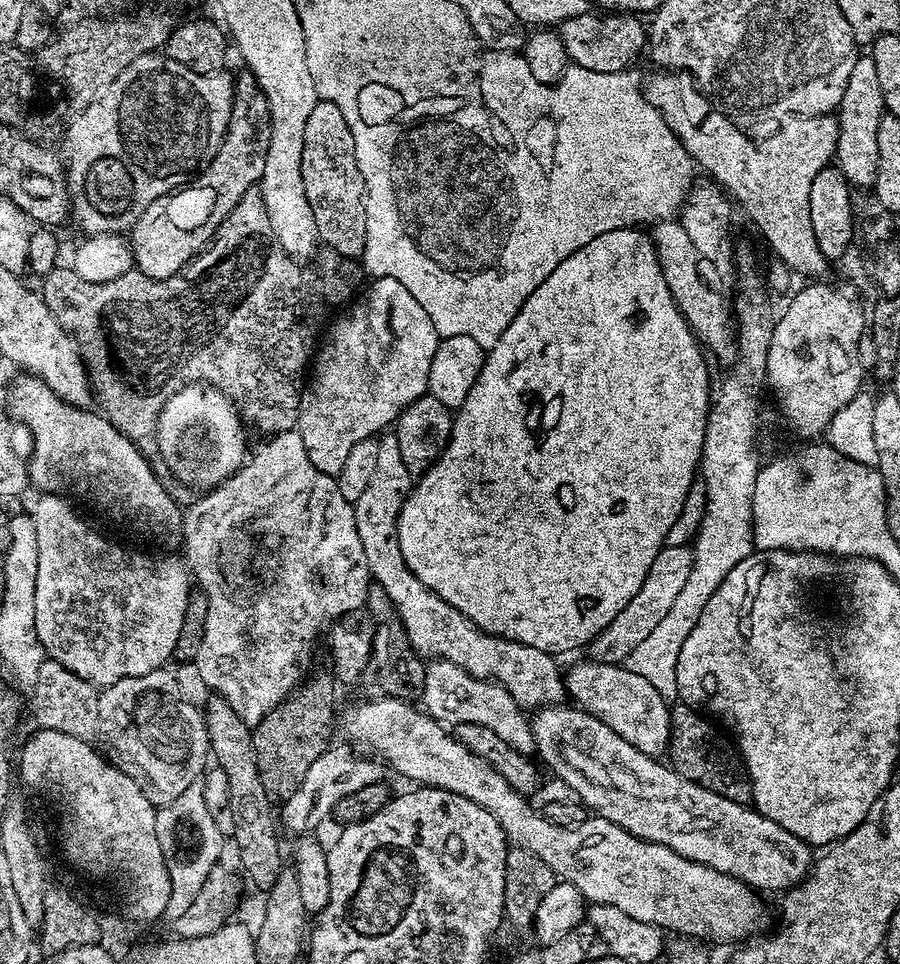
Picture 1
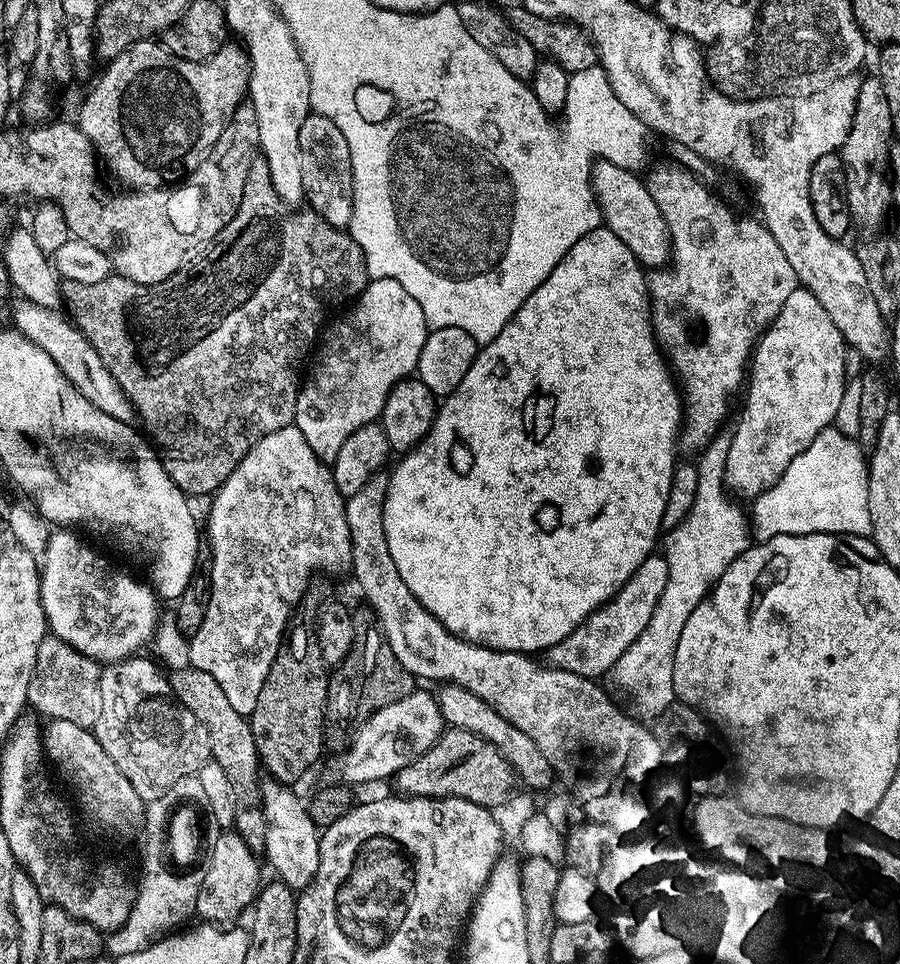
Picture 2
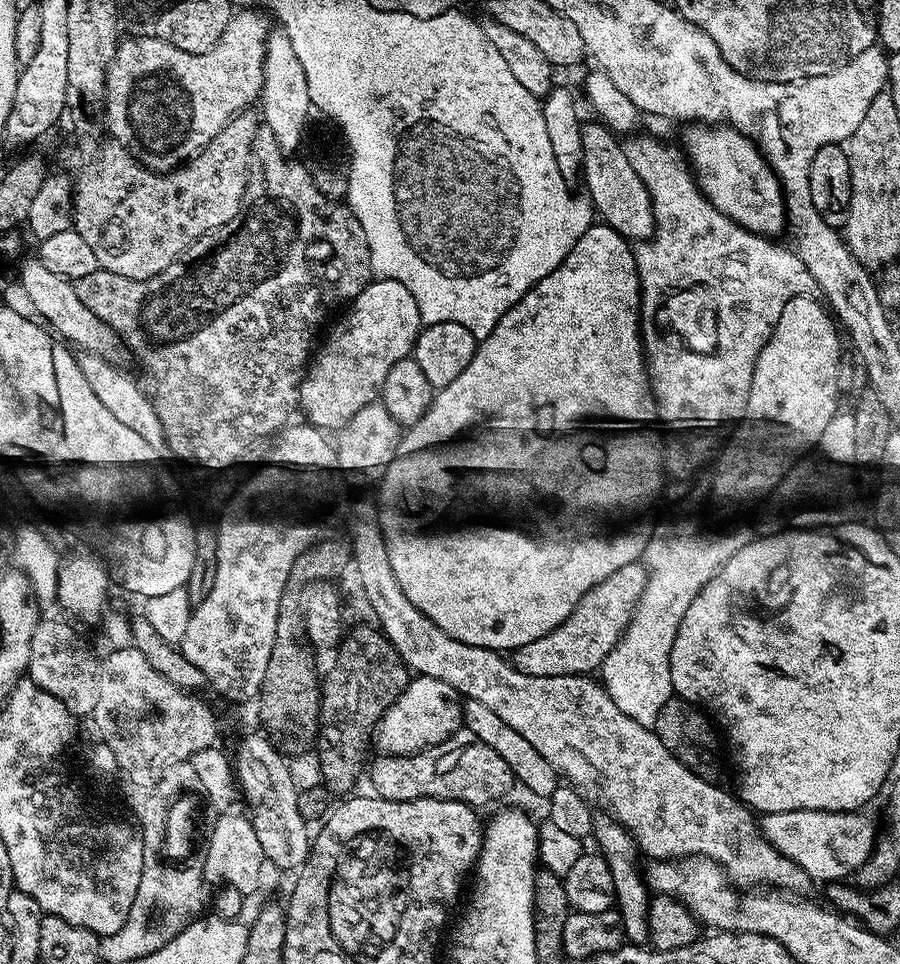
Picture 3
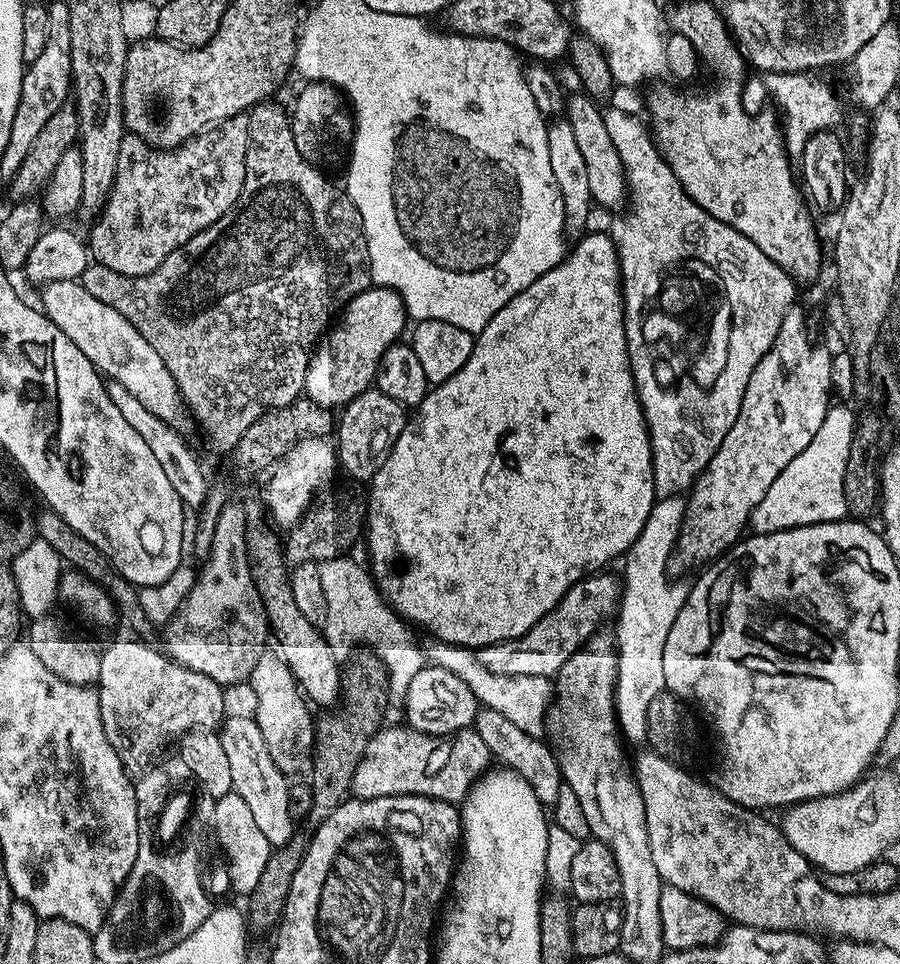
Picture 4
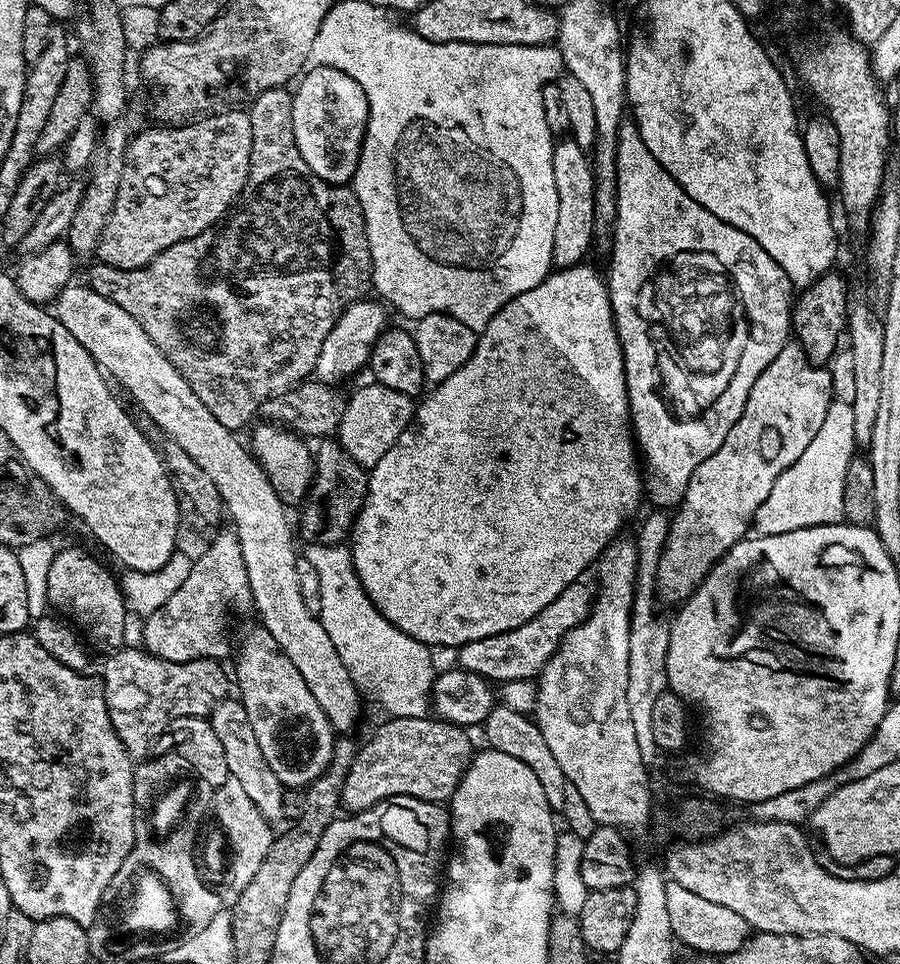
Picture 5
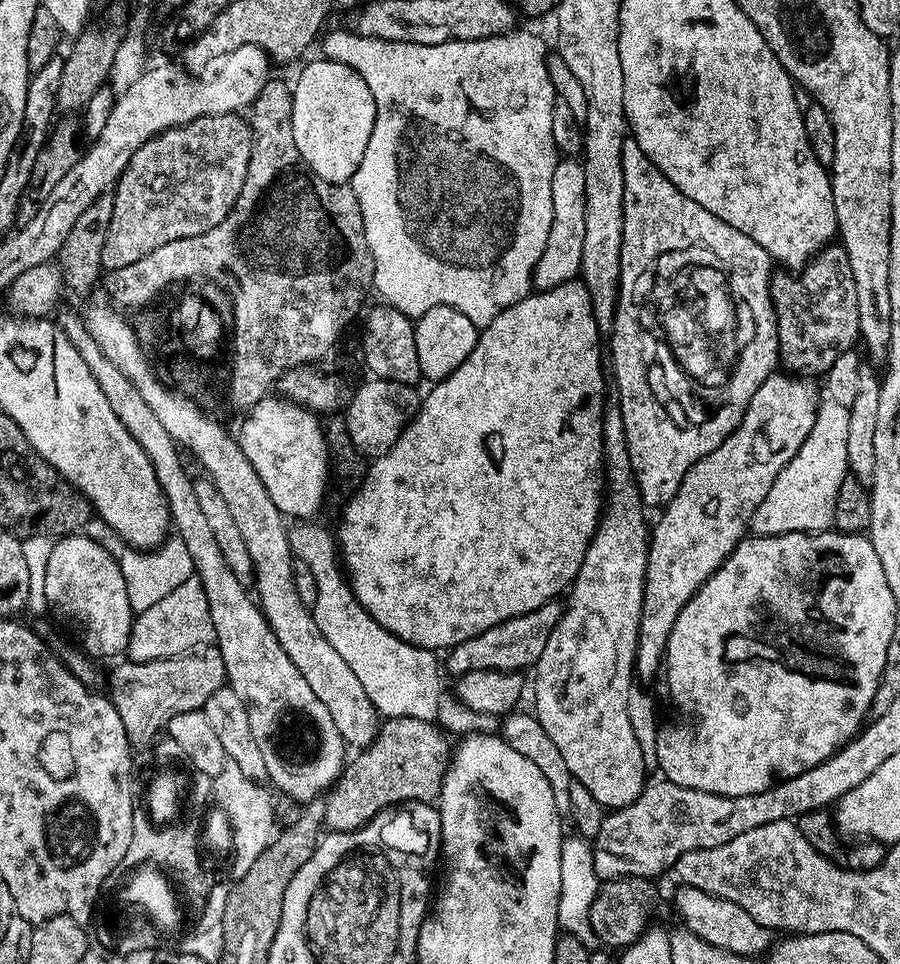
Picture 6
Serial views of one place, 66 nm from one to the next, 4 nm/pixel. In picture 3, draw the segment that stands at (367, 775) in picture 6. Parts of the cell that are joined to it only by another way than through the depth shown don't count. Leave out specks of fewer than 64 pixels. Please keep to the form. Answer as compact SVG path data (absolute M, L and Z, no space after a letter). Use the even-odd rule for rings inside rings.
M461 726L453 736L446 738L440 744L432 748L424 748L421 752L415 752L412 756L389 756L380 754L371 761L370 772L372 768L372 784L375 795L382 800L457 800L463 804L470 804L473 808L483 809L483 804L488 804L491 800L500 800L514 785L512 768L482 738L478 738L470 729Z

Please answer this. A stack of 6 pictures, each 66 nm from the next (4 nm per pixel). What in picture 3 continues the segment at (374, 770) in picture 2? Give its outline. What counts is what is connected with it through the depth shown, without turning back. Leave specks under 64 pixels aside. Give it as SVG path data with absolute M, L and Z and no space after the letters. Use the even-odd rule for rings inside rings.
M413 675L406 690L384 711L374 733L374 744L389 756L412 756L424 748L432 748L450 738L462 726L464 704L454 686L438 678Z

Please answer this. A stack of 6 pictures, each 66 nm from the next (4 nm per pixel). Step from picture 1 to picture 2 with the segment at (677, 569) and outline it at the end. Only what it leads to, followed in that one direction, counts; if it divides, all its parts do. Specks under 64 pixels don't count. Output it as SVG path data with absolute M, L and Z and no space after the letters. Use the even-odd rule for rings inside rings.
M663 555L648 556L642 567L620 587L620 591L607 604L601 604L565 640L547 649L547 663L554 668L589 678L601 678L600 676L606 675L607 672L609 675L615 669L618 658L622 658L622 654L630 650L638 634L646 630L668 585L668 566Z

